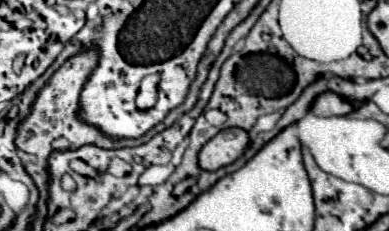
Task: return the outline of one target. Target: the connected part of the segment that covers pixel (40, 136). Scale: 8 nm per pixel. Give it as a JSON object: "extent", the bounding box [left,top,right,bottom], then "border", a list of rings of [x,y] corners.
{"extent":[17,46,163,198],"border":[[[91,46],[81,50],[79,54],[71,56],[53,76],[51,80],[45,84],[45,88],[37,94],[37,100],[29,112],[29,116],[19,124],[19,132],[17,132],[17,148],[21,148],[23,152],[31,152],[37,156],[37,162],[27,164],[27,172],[31,174],[31,178],[35,180],[37,188],[41,190],[41,198],[47,196],[47,188],[49,188],[49,170],[47,170],[47,158],[51,156],[51,152],[55,150],[75,150],[81,148],[85,144],[95,144],[101,148],[127,148],[127,146],[139,146],[143,142],[149,142],[157,132],[163,130],[163,124],[157,124],[155,128],[151,128],[145,136],[141,138],[109,138],[107,134],[103,134],[97,126],[91,126],[87,122],[83,122],[77,112],[79,112],[79,94],[89,78],[89,74],[95,70],[99,62],[99,48]]]}

